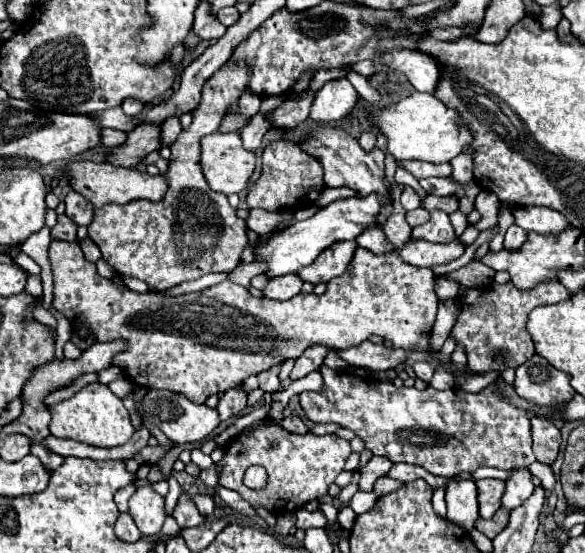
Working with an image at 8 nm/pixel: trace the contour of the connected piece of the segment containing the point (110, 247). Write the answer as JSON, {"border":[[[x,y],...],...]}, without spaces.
{"border":[[[226,63],[222,69],[218,69],[218,73],[214,73],[214,77],[206,81],[202,89],[202,101],[192,111],[192,125],[182,129],[178,139],[170,145],[172,157],[166,175],[170,187],[160,203],[150,203],[150,201],[132,201],[126,205],[106,203],[102,205],[102,209],[94,211],[92,223],[88,225],[88,237],[100,247],[102,257],[116,269],[116,273],[138,277],[152,291],[168,291],[184,281],[194,281],[208,273],[232,271],[240,263],[240,253],[248,245],[246,221],[236,215],[236,209],[230,207],[228,199],[222,193],[214,193],[210,185],[206,185],[206,179],[202,177],[202,165],[198,165],[198,161],[200,161],[200,139],[204,135],[214,133],[220,127],[226,109],[242,95],[246,87],[246,77],[250,77],[250,69],[246,69],[246,65]]]}

